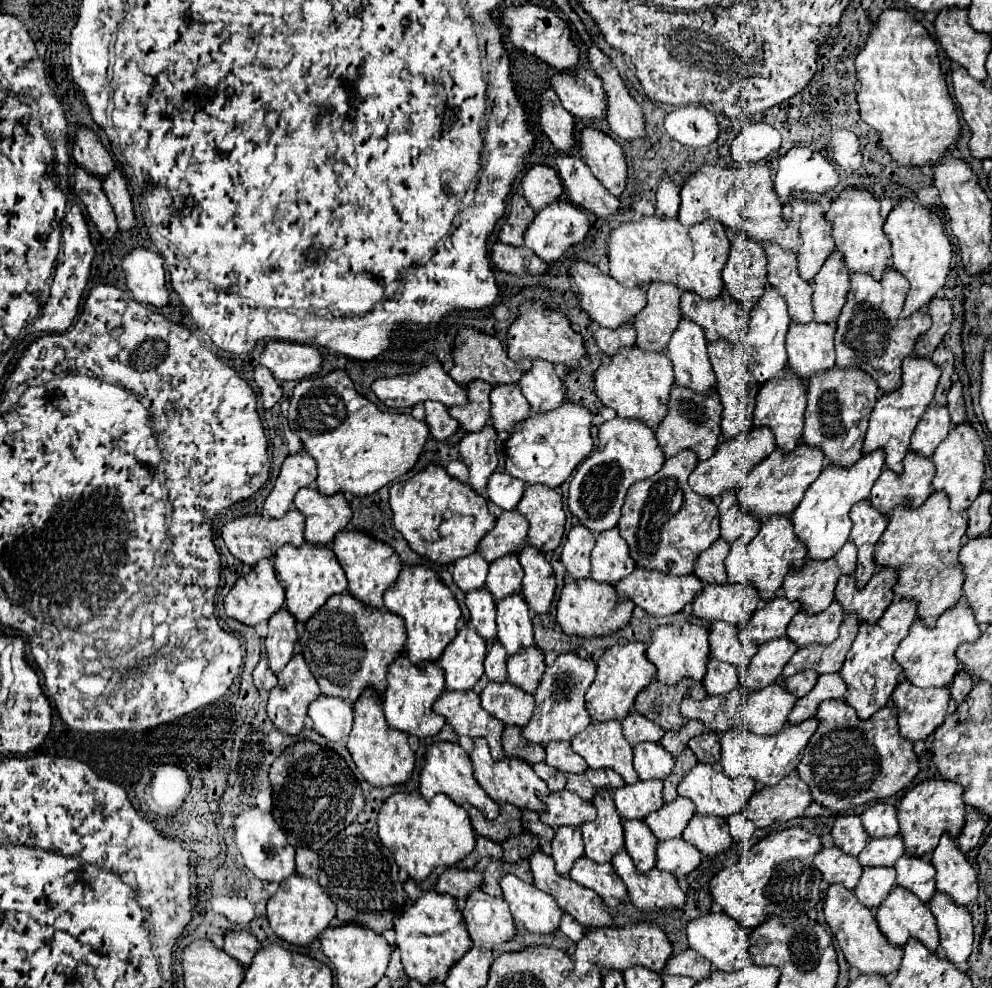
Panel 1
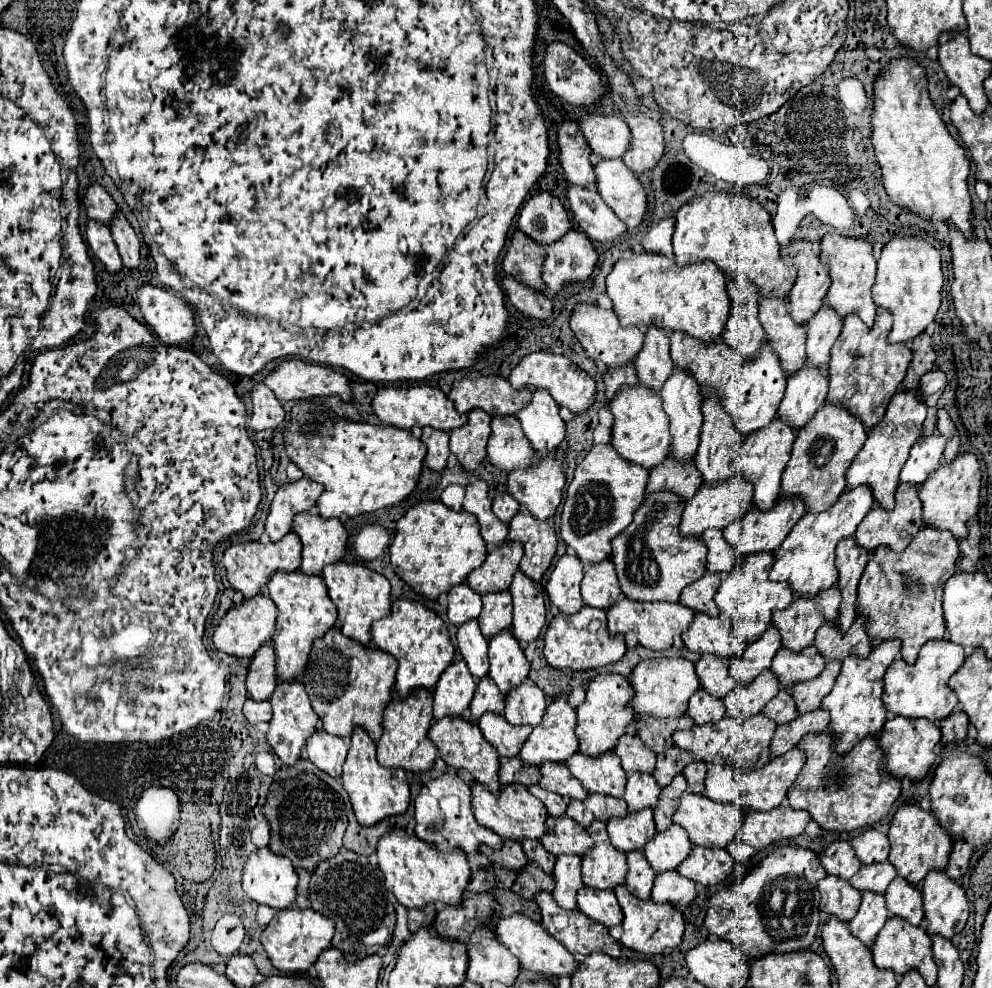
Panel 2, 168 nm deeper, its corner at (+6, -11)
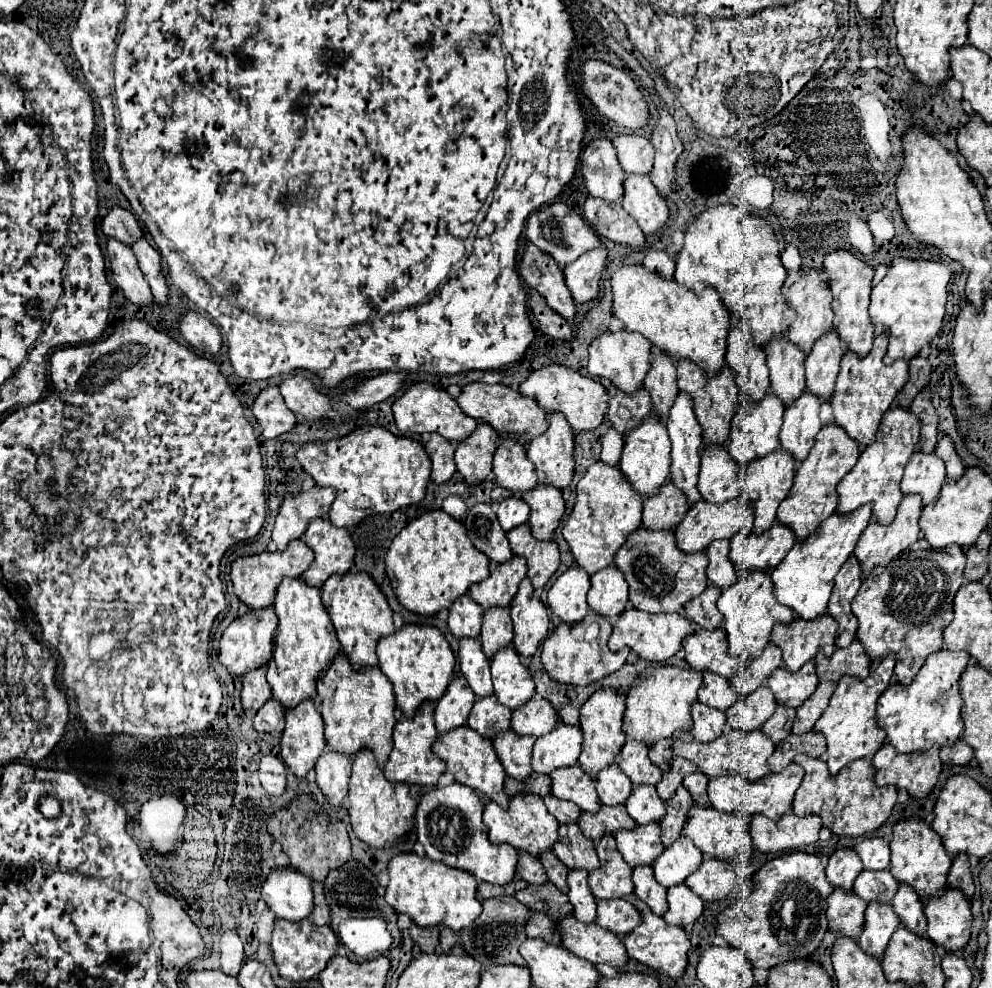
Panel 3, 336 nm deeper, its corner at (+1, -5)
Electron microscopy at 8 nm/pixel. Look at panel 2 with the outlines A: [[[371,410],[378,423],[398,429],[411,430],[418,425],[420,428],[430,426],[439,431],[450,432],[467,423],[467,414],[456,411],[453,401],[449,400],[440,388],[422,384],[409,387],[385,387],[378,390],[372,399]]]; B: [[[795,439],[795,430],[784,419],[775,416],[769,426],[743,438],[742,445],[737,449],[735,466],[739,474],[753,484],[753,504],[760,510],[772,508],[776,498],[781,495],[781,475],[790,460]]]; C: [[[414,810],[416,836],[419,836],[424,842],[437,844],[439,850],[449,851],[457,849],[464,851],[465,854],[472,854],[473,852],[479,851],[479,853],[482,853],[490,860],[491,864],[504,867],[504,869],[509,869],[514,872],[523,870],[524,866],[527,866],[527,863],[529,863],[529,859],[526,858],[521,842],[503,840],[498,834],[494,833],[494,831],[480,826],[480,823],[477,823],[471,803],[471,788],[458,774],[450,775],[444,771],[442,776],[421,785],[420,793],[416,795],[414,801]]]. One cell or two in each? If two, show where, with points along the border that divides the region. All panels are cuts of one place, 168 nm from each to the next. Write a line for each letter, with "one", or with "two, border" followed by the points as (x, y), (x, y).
A: one
B: one
C: two, border (503, 840), (498, 849), (482, 844), (478, 848), (479, 850)

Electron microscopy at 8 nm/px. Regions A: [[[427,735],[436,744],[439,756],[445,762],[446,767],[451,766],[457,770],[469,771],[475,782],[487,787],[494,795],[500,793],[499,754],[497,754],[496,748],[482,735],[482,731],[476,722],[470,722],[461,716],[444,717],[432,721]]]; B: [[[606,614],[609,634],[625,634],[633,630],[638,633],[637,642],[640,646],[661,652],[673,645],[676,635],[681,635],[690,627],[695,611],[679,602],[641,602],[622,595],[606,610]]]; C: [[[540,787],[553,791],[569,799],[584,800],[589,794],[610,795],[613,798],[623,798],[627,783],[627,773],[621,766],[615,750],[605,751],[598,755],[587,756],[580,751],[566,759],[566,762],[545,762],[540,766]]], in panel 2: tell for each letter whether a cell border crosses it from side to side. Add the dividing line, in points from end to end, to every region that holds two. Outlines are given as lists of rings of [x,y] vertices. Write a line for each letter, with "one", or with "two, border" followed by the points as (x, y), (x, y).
A: one
B: one
C: two, border (565, 762), (564, 764), (567, 769), (588, 794)

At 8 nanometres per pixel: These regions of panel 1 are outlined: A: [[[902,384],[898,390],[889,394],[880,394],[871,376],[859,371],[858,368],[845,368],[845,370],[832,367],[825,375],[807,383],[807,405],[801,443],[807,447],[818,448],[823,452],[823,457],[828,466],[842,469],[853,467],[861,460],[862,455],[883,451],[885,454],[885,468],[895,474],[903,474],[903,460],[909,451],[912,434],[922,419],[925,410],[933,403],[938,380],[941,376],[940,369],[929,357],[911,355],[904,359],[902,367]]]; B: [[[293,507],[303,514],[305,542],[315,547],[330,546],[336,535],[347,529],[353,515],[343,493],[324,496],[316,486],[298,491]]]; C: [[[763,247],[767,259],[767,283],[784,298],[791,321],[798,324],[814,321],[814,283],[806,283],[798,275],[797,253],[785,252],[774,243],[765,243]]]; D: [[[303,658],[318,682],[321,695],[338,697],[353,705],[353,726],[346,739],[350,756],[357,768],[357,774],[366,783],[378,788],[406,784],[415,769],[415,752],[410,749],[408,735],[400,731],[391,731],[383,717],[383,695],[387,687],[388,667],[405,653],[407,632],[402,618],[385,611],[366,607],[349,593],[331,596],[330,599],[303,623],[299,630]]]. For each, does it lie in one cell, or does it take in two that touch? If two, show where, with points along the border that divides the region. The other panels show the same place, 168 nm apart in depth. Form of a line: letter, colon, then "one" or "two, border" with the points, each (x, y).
A: two, border (880, 394), (868, 419), (861, 447), (863, 454)
B: one
C: one
D: two, border (381, 699), (368, 687), (352, 704)

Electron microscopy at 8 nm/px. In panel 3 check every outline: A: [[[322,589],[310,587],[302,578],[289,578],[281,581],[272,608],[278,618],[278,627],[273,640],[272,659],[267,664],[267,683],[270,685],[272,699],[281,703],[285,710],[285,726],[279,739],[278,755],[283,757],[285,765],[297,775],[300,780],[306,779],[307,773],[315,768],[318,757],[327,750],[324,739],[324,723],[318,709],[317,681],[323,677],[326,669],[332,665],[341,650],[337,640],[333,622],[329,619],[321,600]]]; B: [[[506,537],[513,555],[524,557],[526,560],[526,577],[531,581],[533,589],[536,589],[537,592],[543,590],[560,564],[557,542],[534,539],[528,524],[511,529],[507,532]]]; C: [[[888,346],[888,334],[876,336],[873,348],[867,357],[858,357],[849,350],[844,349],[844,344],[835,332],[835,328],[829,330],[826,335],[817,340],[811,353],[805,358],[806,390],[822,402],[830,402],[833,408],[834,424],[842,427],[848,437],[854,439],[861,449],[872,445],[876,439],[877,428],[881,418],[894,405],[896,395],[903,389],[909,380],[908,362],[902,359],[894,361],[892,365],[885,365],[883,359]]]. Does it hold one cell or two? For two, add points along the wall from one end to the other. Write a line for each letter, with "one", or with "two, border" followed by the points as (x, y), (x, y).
A: two, border (316, 701), (305, 699), (292, 708), (285, 710)
B: one
C: two, border (846, 350), (839, 364), (830, 401)

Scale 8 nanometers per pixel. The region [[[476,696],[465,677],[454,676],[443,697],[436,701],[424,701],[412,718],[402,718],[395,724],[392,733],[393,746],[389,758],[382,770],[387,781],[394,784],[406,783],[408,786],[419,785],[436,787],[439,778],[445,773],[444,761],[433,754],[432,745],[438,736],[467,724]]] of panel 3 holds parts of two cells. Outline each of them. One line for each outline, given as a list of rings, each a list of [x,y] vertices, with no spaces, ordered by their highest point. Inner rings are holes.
[[[454,676],[443,697],[436,701],[434,710],[435,728],[438,736],[467,724],[476,696],[465,677]]]
[[[424,701],[412,718],[402,718],[395,724],[392,733],[393,746],[389,758],[382,770],[387,781],[394,784],[406,783],[408,786],[419,785],[436,787],[439,778],[445,773],[444,761],[433,754],[432,745],[437,741],[438,731],[434,721],[435,703]]]

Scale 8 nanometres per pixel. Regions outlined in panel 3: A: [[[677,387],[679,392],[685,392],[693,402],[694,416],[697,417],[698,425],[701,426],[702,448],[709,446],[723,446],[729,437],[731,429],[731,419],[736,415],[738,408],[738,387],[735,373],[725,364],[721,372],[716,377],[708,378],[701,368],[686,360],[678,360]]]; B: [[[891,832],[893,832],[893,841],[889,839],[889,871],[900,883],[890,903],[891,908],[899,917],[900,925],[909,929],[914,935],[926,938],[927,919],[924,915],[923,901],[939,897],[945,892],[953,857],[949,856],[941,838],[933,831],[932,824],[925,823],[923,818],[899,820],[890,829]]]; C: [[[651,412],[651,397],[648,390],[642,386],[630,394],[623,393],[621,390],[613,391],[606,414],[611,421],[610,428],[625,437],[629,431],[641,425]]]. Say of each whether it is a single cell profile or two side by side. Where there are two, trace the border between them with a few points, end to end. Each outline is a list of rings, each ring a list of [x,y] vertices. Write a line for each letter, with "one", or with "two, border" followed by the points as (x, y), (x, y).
A: one
B: two, border (900, 883), (905, 882), (922, 901)
C: one

